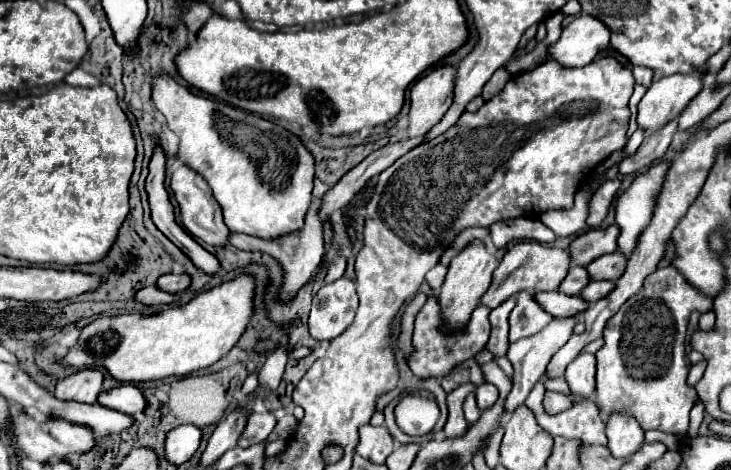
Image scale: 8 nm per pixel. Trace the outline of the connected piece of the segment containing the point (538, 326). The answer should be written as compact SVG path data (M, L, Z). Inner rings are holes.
M530 292L518 294L518 302L510 314L510 342L516 342L516 338L532 336L552 322L552 316L548 316L548 312L544 312L532 296L534 294Z

